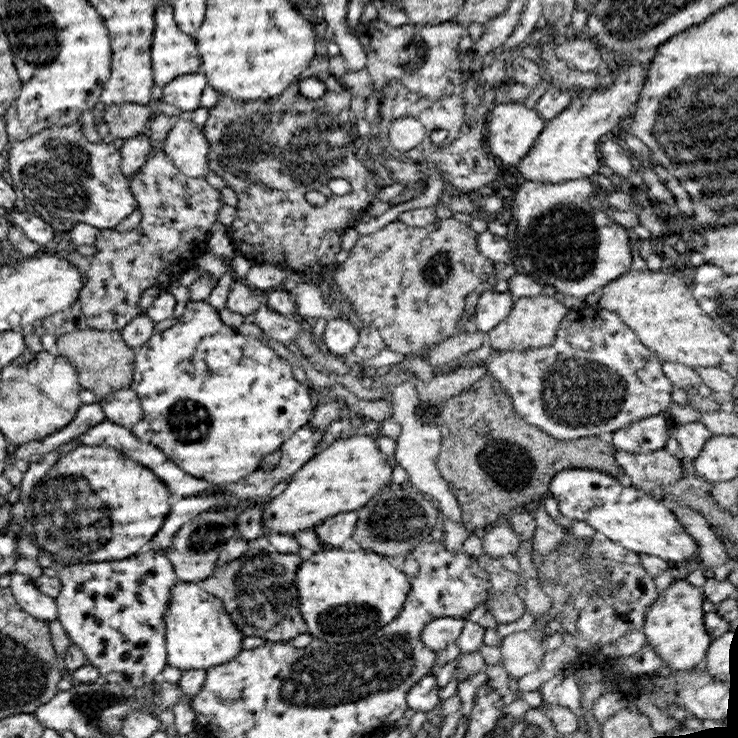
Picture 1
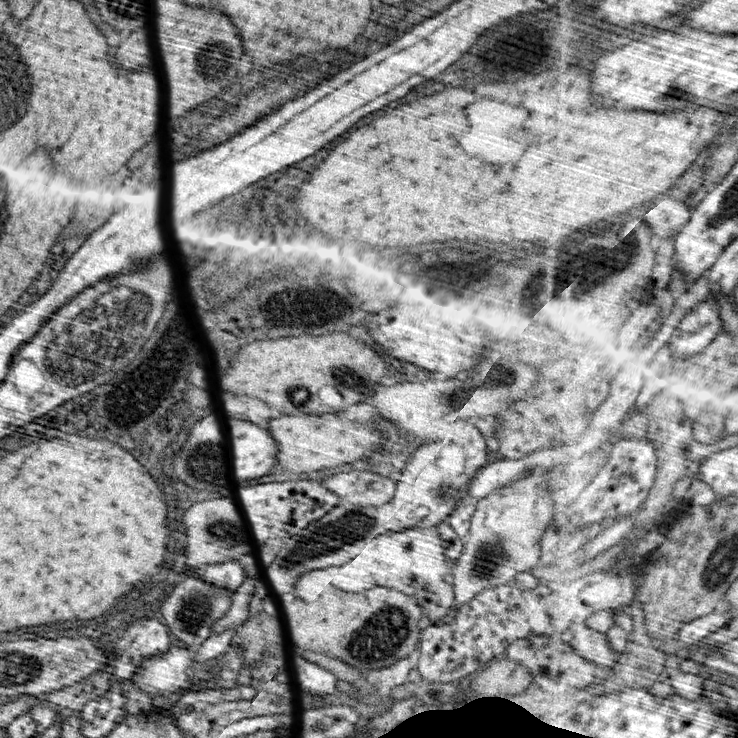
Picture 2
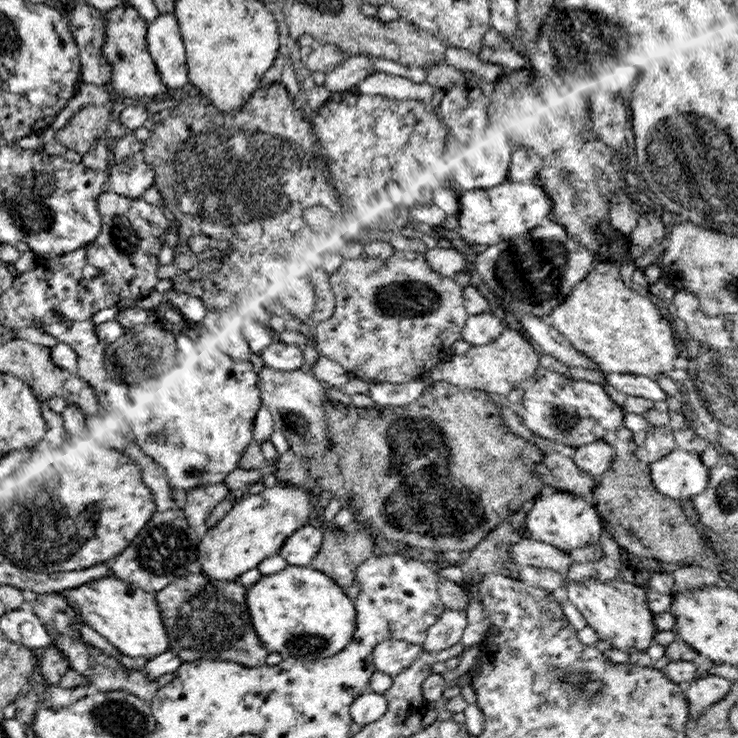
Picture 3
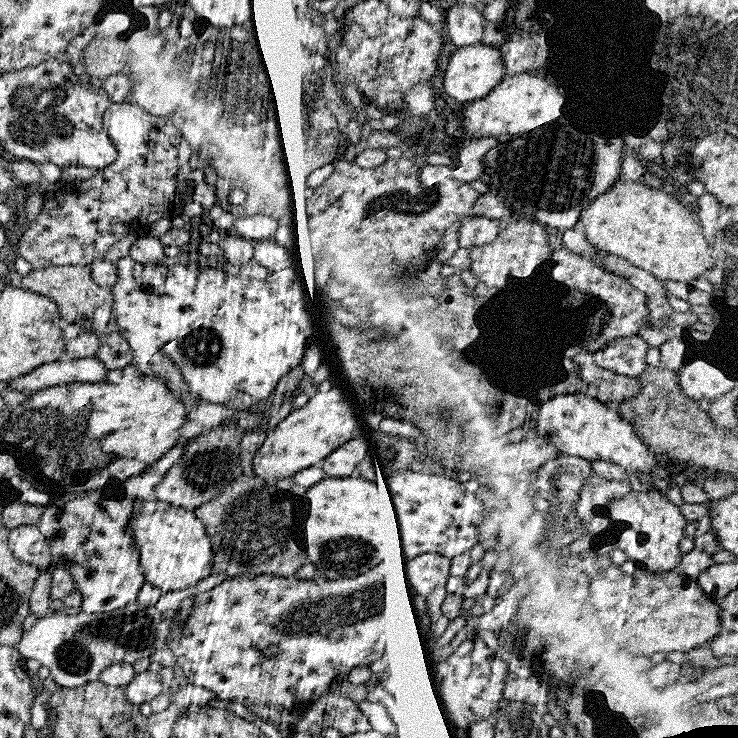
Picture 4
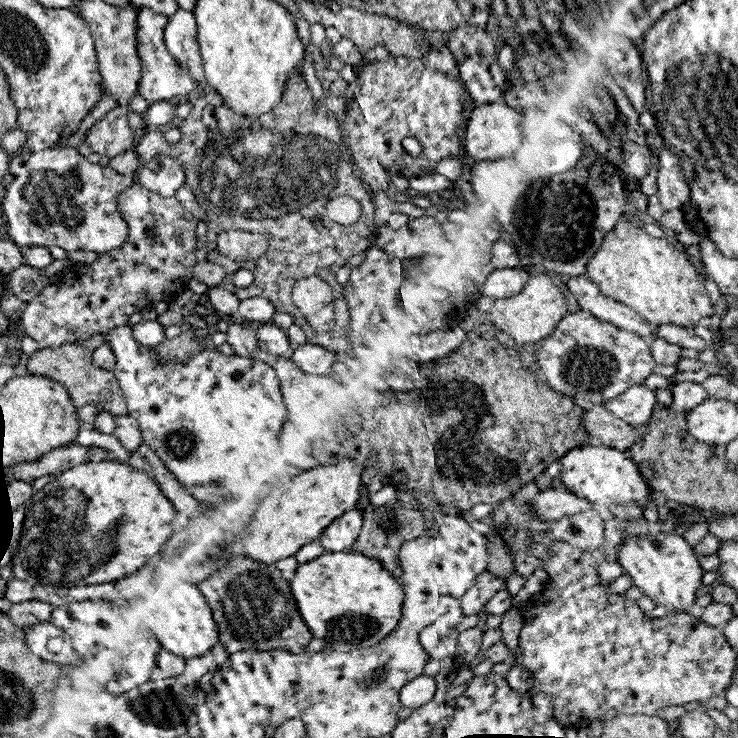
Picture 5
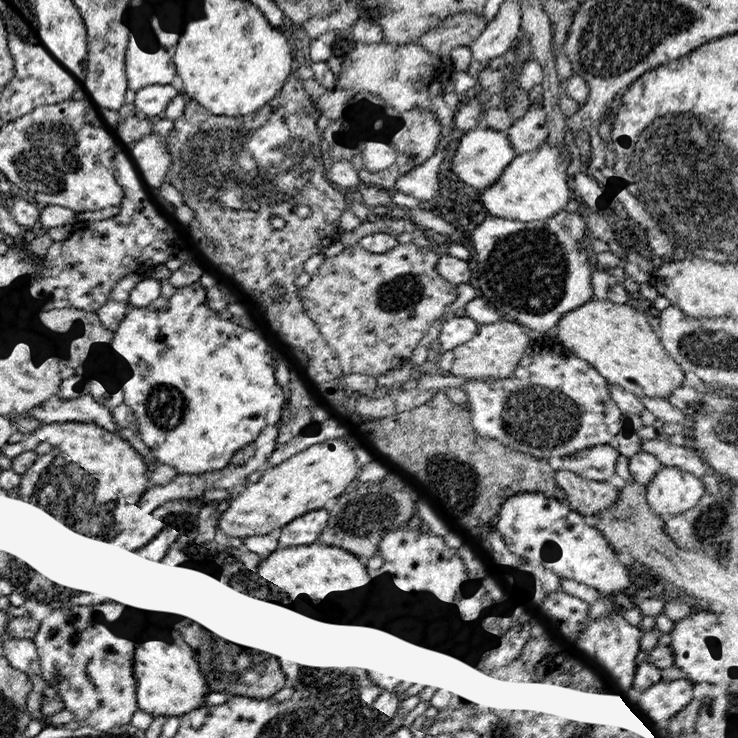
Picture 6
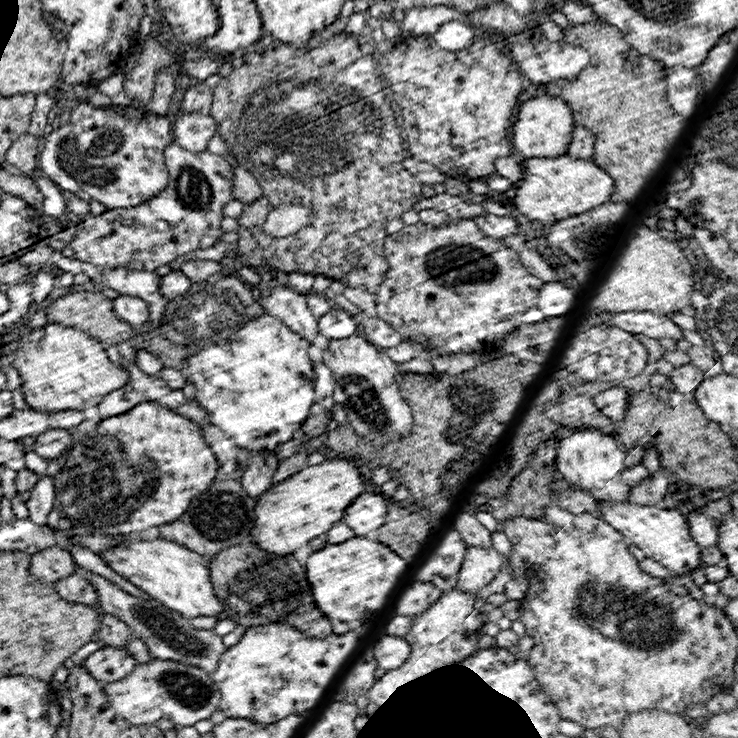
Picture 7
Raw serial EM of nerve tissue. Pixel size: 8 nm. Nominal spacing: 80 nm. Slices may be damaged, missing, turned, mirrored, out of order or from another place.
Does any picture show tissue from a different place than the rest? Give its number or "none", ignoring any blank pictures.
2

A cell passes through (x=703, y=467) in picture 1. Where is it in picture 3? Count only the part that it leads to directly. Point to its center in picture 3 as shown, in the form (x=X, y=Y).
(x=680, y=474)

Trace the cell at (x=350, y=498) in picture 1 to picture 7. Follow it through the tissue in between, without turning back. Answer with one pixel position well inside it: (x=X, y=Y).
(x=289, y=515)

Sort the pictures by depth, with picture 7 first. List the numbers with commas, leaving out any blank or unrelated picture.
7, 3, 5, 4, 6, 1

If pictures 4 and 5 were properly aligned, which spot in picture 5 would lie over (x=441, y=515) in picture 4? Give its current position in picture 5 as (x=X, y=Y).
(x=452, y=556)

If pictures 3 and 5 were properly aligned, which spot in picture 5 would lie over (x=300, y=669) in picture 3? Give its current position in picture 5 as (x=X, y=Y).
(x=344, y=655)

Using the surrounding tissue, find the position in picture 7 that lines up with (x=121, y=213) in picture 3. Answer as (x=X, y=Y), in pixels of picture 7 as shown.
(x=191, y=163)

